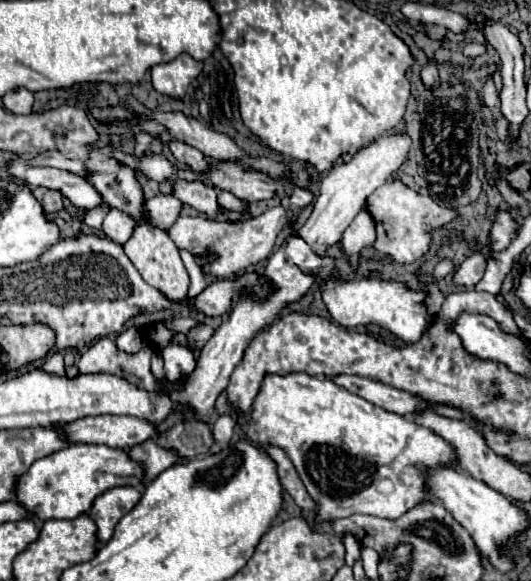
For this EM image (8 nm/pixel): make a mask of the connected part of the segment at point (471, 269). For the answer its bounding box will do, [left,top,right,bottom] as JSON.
[453,254,487,288]

